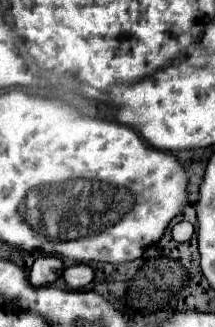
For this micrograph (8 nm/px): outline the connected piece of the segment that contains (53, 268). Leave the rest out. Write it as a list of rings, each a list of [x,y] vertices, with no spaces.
[[[41,256],[35,260],[31,272],[29,272],[29,282],[33,286],[47,286],[53,284],[63,272],[63,262],[57,256]]]

